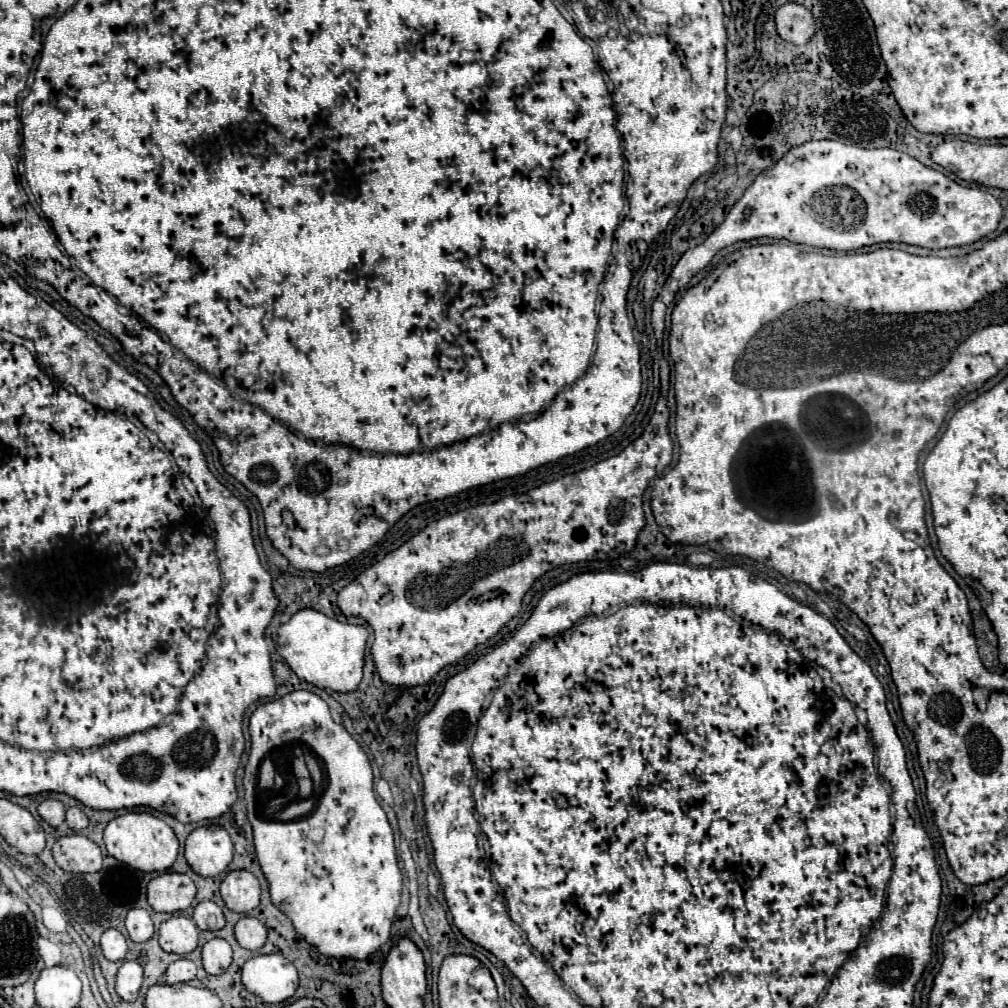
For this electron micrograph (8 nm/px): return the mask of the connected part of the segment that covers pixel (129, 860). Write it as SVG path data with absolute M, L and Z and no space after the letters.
M128 812L108 822L104 828L104 844L112 858L142 872L166 872L178 856L178 838L172 828L164 820L146 812Z

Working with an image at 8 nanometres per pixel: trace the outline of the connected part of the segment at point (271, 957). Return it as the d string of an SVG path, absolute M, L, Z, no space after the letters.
M262 954L242 966L242 984L264 1002L280 1004L294 996L298 972L282 954Z

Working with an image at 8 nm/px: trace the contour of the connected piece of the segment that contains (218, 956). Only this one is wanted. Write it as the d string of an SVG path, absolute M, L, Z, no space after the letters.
M212 938L202 946L202 966L208 974L220 974L232 964L232 948L222 938Z

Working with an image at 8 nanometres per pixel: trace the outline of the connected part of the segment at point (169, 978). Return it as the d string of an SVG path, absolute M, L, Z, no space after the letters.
M178 958L176 962L172 962L166 972L164 972L164 982L166 984L184 984L190 982L196 976L196 966L192 960L188 958Z

